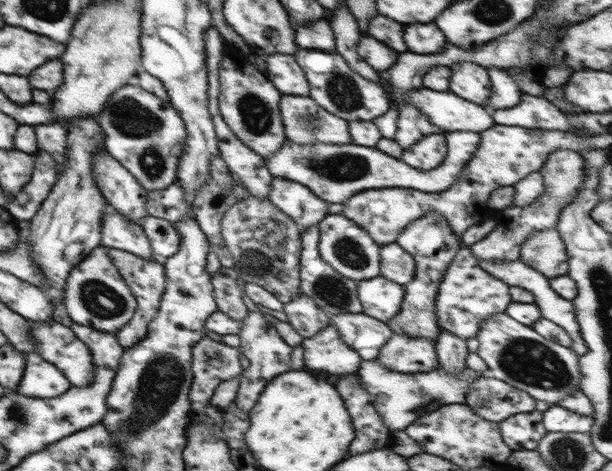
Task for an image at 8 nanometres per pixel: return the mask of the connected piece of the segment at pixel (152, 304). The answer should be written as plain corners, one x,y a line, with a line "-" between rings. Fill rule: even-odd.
107,247
107,253
111,256
115,267
120,271
123,279
127,282
128,288
130,288
131,293
137,300
137,310
134,311
132,319
117,333
120,346
126,350
126,348
135,346
144,340
148,333
148,325
158,314
161,298
167,283
165,263
164,261
151,261
150,259
142,258
117,248

